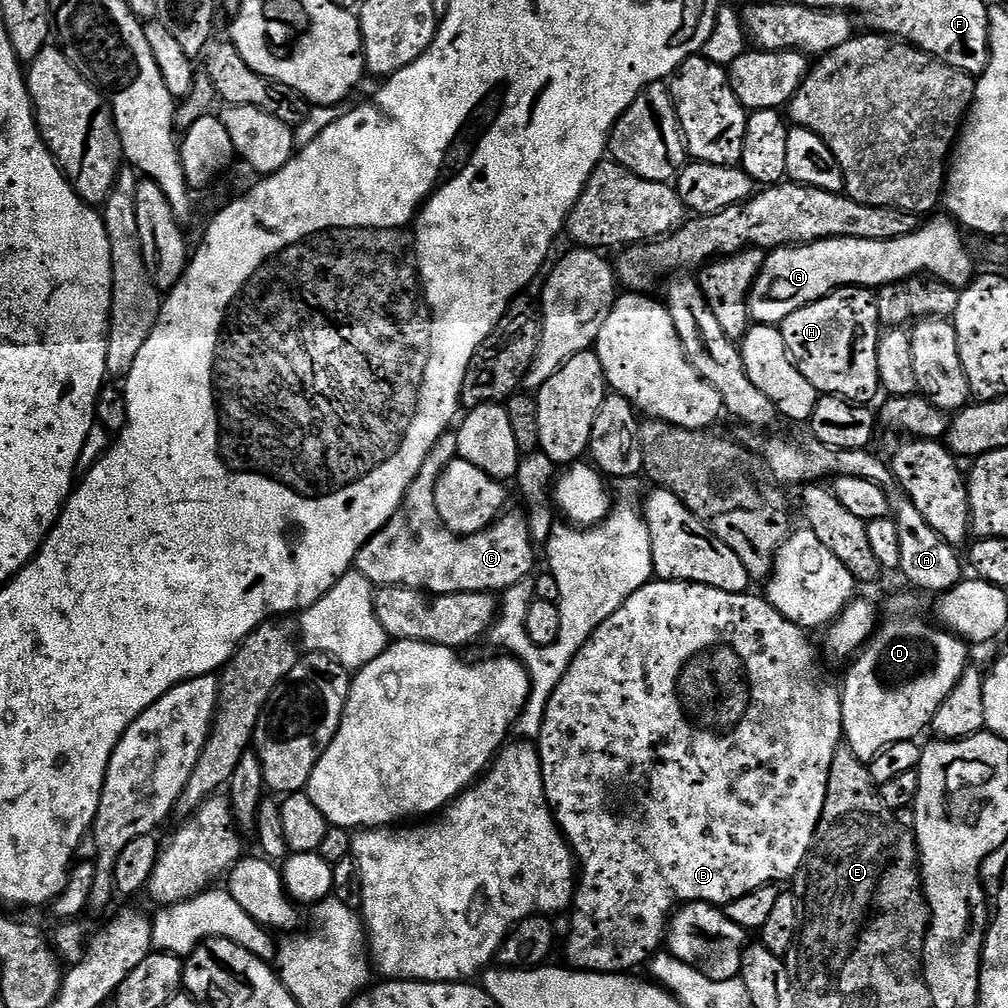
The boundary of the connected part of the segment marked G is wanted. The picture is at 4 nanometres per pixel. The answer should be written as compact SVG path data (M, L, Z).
M936 214L921 223L906 238L893 240L817 240L814 244L797 244L768 252L766 262L748 295L748 314L757 324L779 326L794 310L829 296L838 288L859 286L879 289L881 284L899 284L910 276L927 274L945 280L950 286L965 289L978 269L964 245L965 233L956 220Z

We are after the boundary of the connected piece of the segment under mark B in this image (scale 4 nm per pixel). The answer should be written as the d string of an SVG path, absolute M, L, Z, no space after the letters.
M653 579L637 592L584 643L570 662L562 682L550 694L538 751L544 793L552 807L552 817L572 847L578 861L578 883L571 905L567 963L581 972L628 974L639 964L647 965L661 951L670 927L670 917L678 905L714 904L727 906L731 900L750 894L762 886L788 880L805 867L808 852L826 802L830 762L844 740L841 689L824 677L816 665L816 652L808 641L809 633L790 622L763 595L727 592L705 584L687 584L684 580Z

